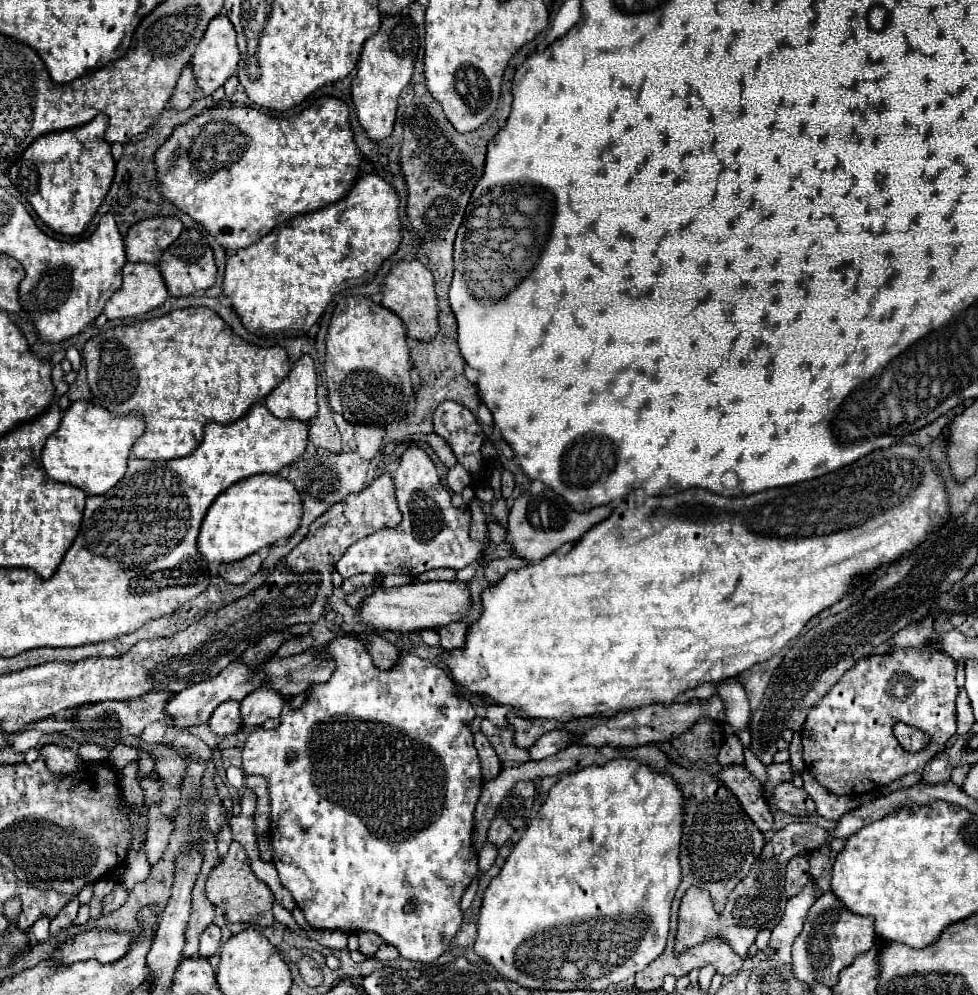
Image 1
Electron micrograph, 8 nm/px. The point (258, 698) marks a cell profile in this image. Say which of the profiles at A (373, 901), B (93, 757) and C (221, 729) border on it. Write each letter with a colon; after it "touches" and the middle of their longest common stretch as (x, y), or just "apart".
A: touches (282, 707)
B: apart
C: touches (240, 716)

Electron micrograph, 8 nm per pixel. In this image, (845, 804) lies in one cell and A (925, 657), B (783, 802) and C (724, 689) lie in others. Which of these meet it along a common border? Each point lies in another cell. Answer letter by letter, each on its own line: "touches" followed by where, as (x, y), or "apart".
A: touches (825, 787)
B: touches (811, 797)
C: apart

